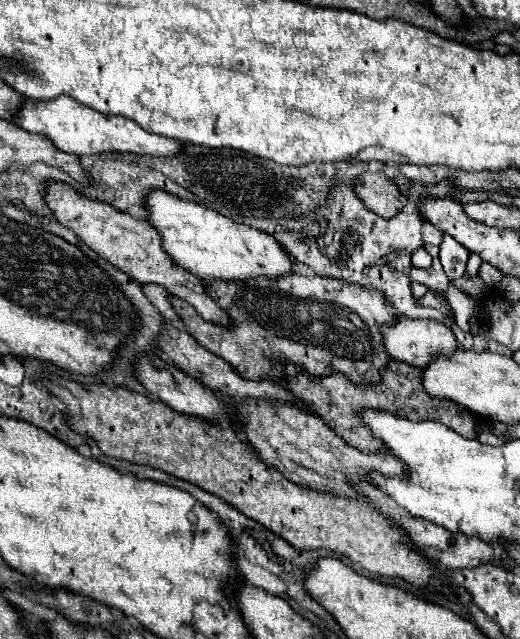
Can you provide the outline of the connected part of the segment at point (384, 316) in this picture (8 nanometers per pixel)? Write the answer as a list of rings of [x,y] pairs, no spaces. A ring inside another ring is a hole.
[[[291,274],[279,280],[211,280],[207,292],[229,312],[235,330],[211,324],[195,312],[183,314],[183,318],[201,346],[229,362],[247,380],[278,381],[285,364],[291,362],[315,376],[327,376],[333,368],[333,372],[341,372],[355,384],[377,384],[381,382],[379,370],[391,360],[379,330],[397,322],[399,314],[393,312],[381,290],[337,278]]]

